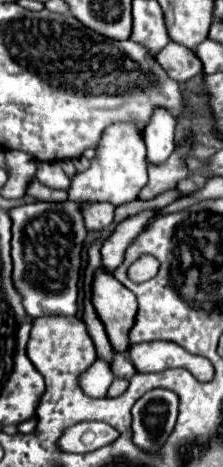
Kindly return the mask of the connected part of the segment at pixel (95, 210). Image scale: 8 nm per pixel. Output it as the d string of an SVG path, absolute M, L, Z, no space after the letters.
M85 204L83 218L87 230L105 230L115 220L113 204Z

